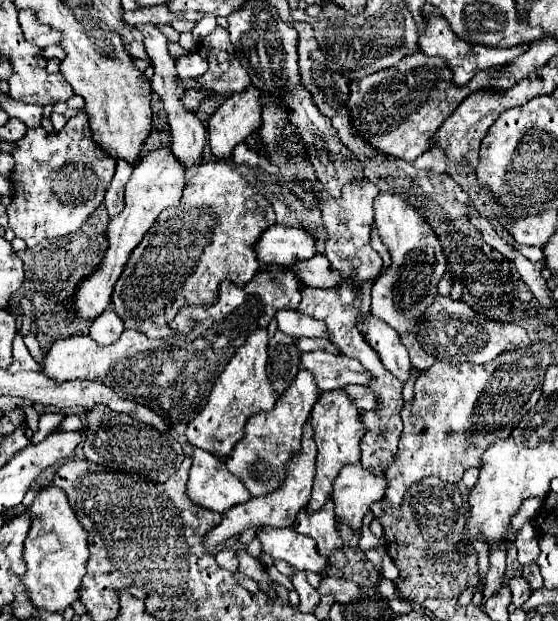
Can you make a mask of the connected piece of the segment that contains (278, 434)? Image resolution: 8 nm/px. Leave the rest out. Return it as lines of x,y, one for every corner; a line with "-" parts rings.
299,370
293,384
279,396
275,408
265,414
251,416
245,424
245,436
235,444
233,452
225,458
225,466
229,472
239,476
251,496
265,496
265,492
273,492
273,488
281,488
281,480
285,480
287,462
297,456
301,450
301,434
303,426
313,410
313,404
321,396
313,374
307,370

